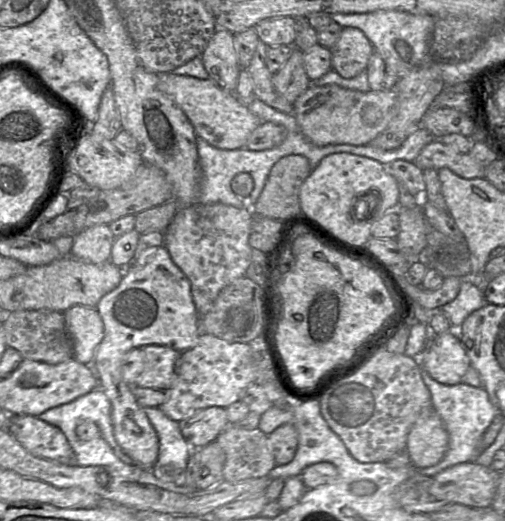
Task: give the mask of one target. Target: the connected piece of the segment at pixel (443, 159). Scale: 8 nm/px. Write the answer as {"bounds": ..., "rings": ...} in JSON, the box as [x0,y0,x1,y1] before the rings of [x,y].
{"bounds":[414,139,487,179],"rings":[[[434,139],[426,145],[414,163],[421,169],[448,168],[465,179],[485,178],[487,167],[479,164],[469,153],[461,153],[455,147]]]}

